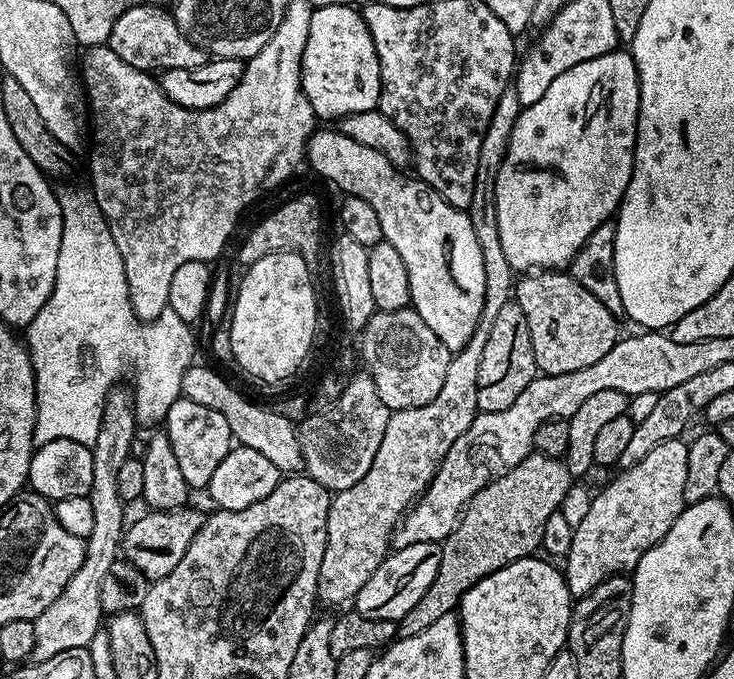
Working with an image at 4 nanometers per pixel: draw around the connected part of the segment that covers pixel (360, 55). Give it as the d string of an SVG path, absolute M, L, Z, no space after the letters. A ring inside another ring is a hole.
M322 6L310 18L310 38L300 63L300 88L321 121L339 121L350 114L373 111L380 102L380 63L363 15L350 6Z

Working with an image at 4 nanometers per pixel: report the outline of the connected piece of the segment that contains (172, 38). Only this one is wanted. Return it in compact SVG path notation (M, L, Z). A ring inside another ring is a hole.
M156 4L125 7L114 22L106 43L110 50L114 50L114 54L118 54L118 58L122 58L122 62L130 62L130 66L149 74L202 66L206 59L204 49L190 42L190 38L178 30L178 22L172 17L171 11L167 7L159 8Z

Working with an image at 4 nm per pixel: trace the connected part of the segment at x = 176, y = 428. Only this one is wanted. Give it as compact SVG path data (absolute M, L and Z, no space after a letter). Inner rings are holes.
M181 398L174 402L174 406L170 406L168 416L162 422L162 428L168 433L170 446L174 446L182 478L186 478L189 489L207 489L210 478L214 478L214 470L218 470L222 458L226 458L226 454L234 447L226 418L222 418L218 410L210 410L210 406L201 406L199 402Z

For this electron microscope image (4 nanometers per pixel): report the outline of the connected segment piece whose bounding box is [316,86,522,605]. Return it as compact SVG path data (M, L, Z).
M508 87L502 98L498 98L498 106L494 106L494 116L490 118L490 126L486 126L486 134L482 138L474 198L466 210L472 219L478 247L482 250L482 266L486 266L486 298L474 334L463 350L453 355L446 370L446 382L442 382L442 390L438 390L438 398L426 402L426 406L392 412L386 422L386 434L382 434L382 446L378 446L378 454L374 454L374 462L370 462L370 470L366 470L354 486L332 496L326 550L322 554L316 587L321 605L355 601L358 590L366 586L370 574L374 574L384 557L389 555L396 525L420 499L420 493L426 491L450 446L454 446L454 442L470 430L470 422L474 422L478 411L478 369L482 367L482 350L486 346L486 338L490 338L494 318L498 318L502 306L510 303L514 296L514 269L510 262L506 262L502 242L498 239L494 186L496 172L504 161L508 139L514 130L514 122L518 122L521 107L515 87Z

